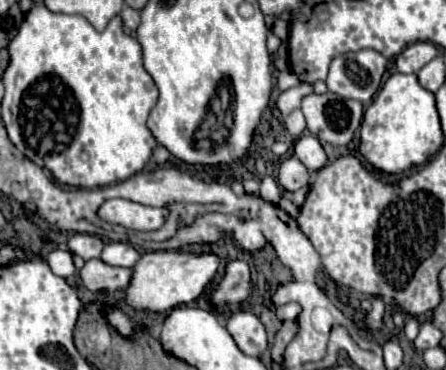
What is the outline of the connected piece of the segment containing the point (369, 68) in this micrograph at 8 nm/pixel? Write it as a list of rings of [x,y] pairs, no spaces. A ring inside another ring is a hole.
[[[357,51],[333,59],[327,75],[327,87],[347,99],[369,103],[381,85],[387,59],[377,51]]]

